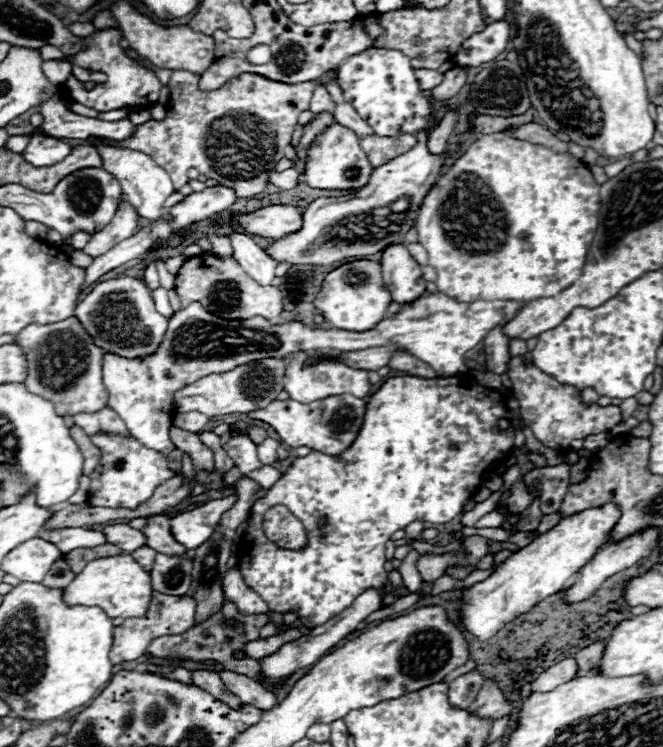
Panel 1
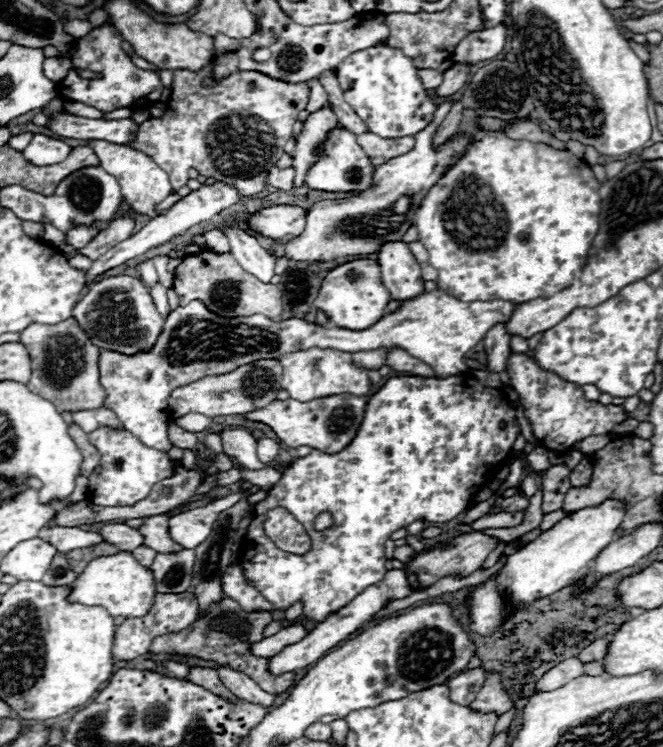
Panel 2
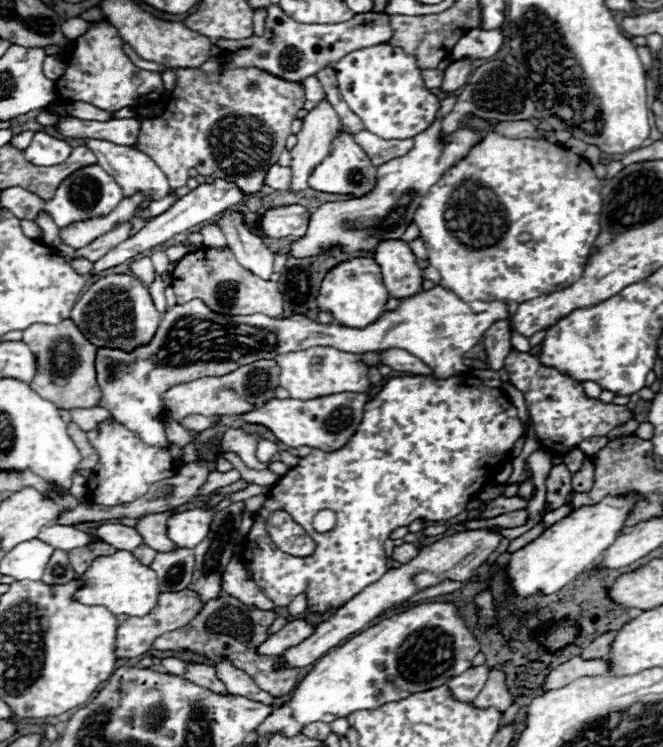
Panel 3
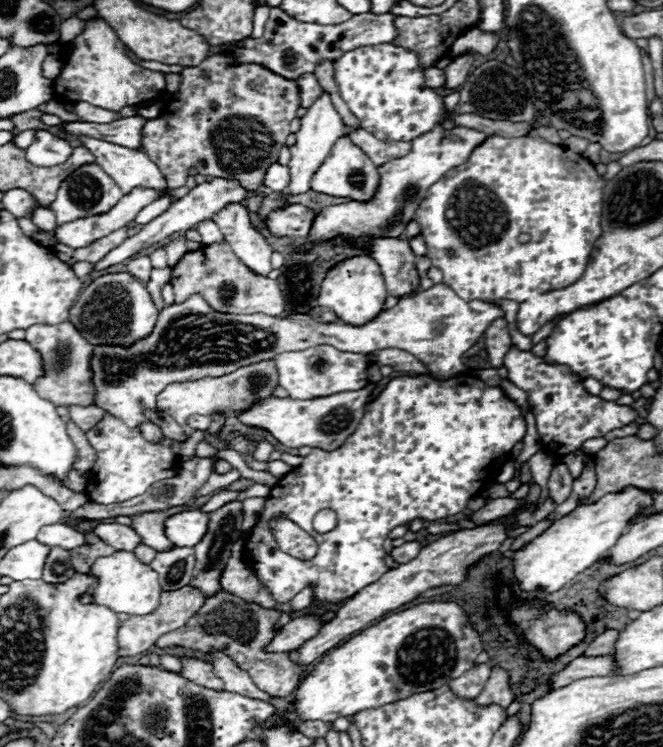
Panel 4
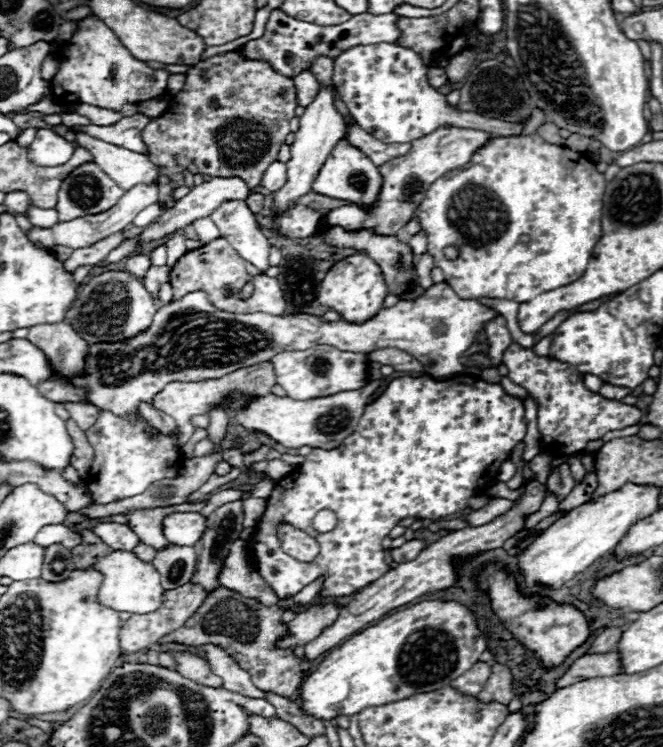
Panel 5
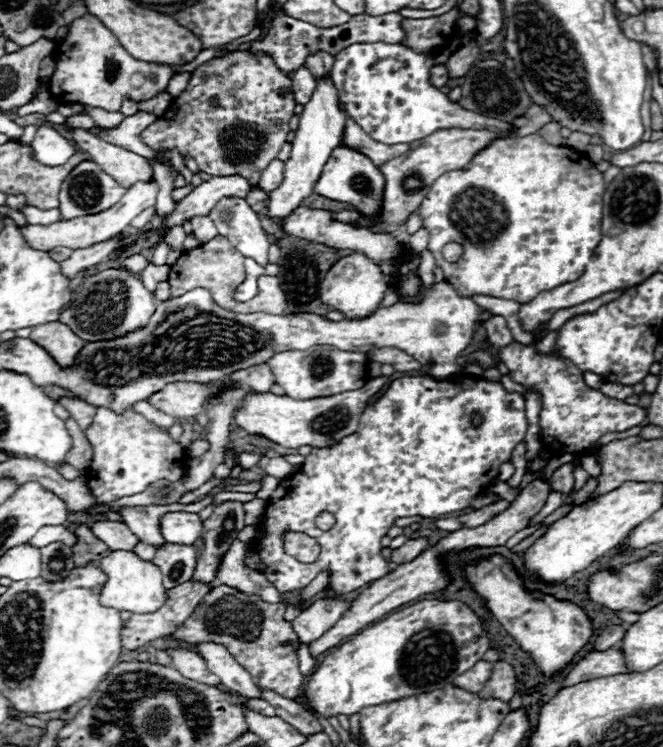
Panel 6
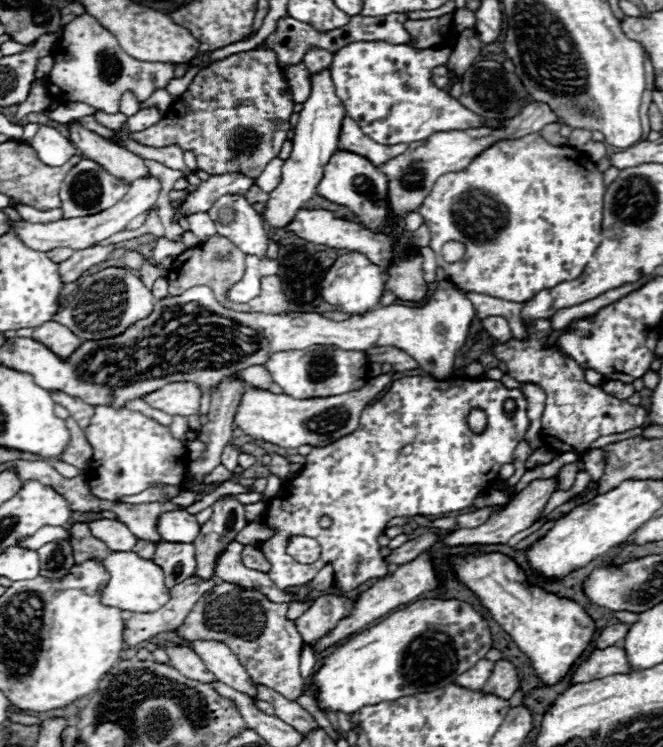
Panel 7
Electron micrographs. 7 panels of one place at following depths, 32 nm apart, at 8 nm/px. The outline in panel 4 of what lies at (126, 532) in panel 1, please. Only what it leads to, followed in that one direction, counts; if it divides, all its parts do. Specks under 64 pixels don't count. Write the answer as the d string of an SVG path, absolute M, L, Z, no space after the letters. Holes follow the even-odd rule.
M100 524L94 528L94 534L114 550L132 552L142 542L140 536L130 526L122 526L122 524Z

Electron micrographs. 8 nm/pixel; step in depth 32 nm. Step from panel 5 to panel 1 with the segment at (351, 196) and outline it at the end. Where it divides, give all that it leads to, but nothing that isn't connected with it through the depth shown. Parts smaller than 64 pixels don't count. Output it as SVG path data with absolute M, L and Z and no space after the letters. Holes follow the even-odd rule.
M334 122L308 148L308 158L306 158L306 166L304 166L304 182L310 188L328 188L328 190L360 188L360 186L366 186L372 170L374 168L370 166L362 146L360 146L358 136L352 130L348 130L346 126Z

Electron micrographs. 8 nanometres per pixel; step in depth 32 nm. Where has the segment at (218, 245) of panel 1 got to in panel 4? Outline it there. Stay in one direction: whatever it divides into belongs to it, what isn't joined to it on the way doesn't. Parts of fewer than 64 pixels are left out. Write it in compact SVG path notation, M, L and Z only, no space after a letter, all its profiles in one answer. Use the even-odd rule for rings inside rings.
M208 220L208 222L200 222L196 230L200 232L200 236L202 236L202 244L204 244L204 246L210 246L210 244L224 242L224 236L222 236L222 232L218 230L218 226L216 226L212 220Z

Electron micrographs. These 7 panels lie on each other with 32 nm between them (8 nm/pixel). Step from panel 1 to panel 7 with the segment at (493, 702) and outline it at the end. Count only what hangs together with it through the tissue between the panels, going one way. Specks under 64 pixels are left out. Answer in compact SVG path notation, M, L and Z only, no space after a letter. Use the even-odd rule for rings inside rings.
M498 660L494 664L494 670L488 678L488 682L482 688L482 694L494 694L502 700L512 698L512 694L518 690L518 674L516 668L508 660Z

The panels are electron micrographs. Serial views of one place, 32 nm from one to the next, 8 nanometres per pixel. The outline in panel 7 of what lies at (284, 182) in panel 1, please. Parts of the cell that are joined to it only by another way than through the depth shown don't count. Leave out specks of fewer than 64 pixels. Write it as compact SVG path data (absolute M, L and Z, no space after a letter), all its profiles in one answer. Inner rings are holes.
M274 158L274 160L264 168L264 172L260 174L256 186L258 186L260 190L264 190L264 192L272 192L272 190L280 184L280 180L282 180L282 164L284 164L284 160Z

